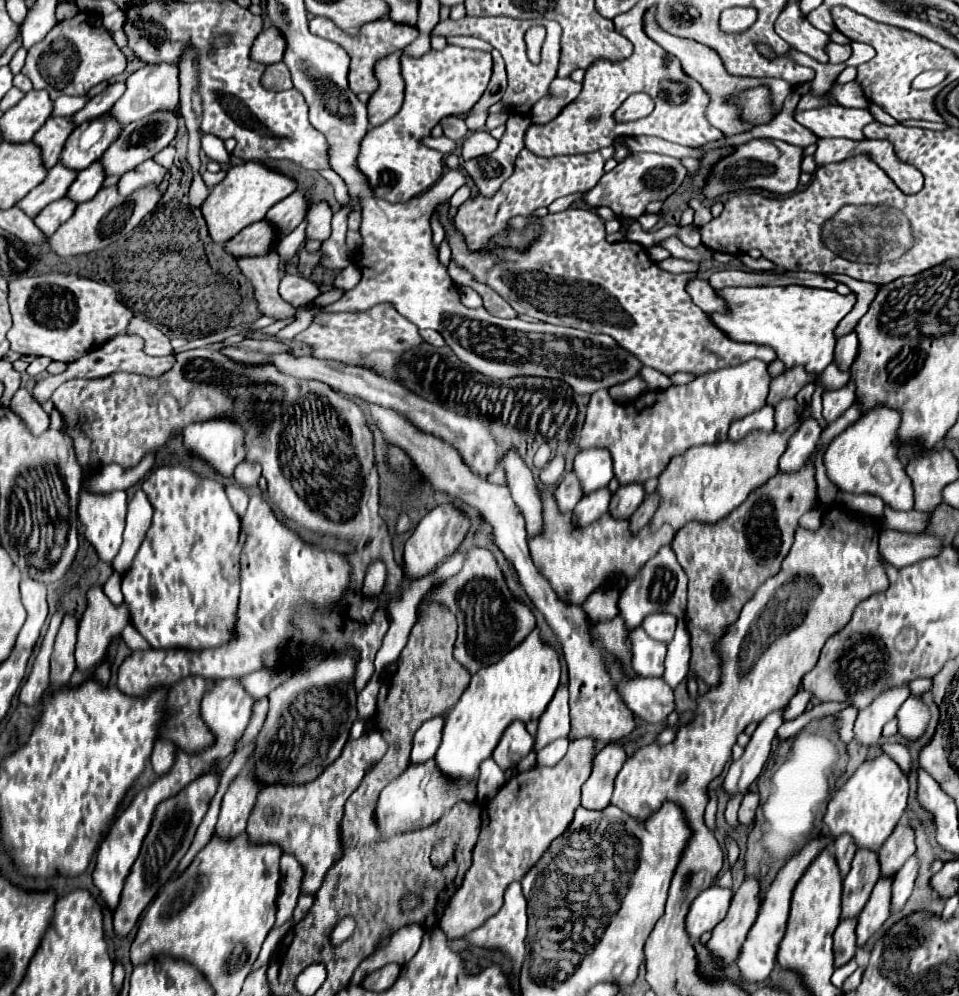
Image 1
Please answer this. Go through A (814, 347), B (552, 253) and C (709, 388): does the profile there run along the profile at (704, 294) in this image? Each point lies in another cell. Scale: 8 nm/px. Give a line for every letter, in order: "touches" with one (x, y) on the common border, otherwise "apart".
A: touches (726, 304)
B: touches (692, 299)
C: apart

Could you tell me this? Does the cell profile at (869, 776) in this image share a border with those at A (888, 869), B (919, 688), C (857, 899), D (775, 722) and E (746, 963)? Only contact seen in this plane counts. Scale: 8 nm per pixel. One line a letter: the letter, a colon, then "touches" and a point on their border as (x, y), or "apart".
A: touches (888, 837)
B: apart
C: touches (867, 849)
D: apart
E: touches (828, 836)

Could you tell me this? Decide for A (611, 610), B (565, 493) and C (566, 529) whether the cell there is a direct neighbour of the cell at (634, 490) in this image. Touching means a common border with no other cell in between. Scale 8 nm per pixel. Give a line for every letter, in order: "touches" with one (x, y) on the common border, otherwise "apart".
A: apart
B: apart
C: touches (615, 518)

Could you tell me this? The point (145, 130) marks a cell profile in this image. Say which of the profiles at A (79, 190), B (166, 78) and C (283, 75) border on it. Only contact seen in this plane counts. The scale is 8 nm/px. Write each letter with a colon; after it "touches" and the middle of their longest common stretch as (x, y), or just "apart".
A: touches (102, 168)
B: touches (148, 115)
C: apart

